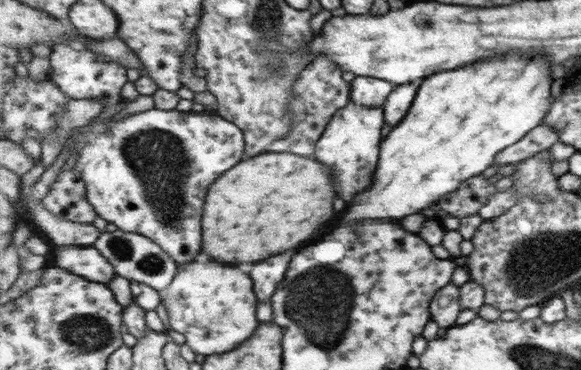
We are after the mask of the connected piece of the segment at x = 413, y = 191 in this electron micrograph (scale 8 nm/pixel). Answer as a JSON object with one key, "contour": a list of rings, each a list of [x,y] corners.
{"contour":[[[495,56],[493,60],[479,60],[453,72],[429,76],[417,91],[407,116],[393,128],[381,145],[380,160],[375,172],[373,188],[359,194],[343,216],[343,224],[365,218],[389,218],[393,222],[429,208],[439,199],[448,198],[467,182],[493,164],[494,158],[508,146],[517,144],[531,130],[545,122],[551,110],[553,88],[552,68],[547,58],[529,56]]]}

